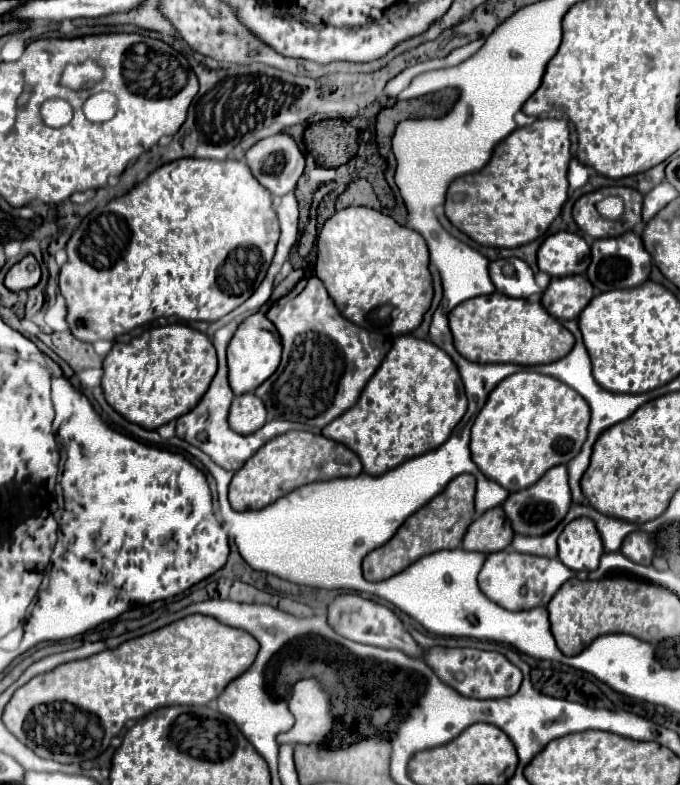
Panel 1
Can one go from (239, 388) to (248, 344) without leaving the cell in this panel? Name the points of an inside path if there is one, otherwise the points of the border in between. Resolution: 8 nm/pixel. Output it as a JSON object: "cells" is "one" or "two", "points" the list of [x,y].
{"cells":"one","points":[[251,372]]}

